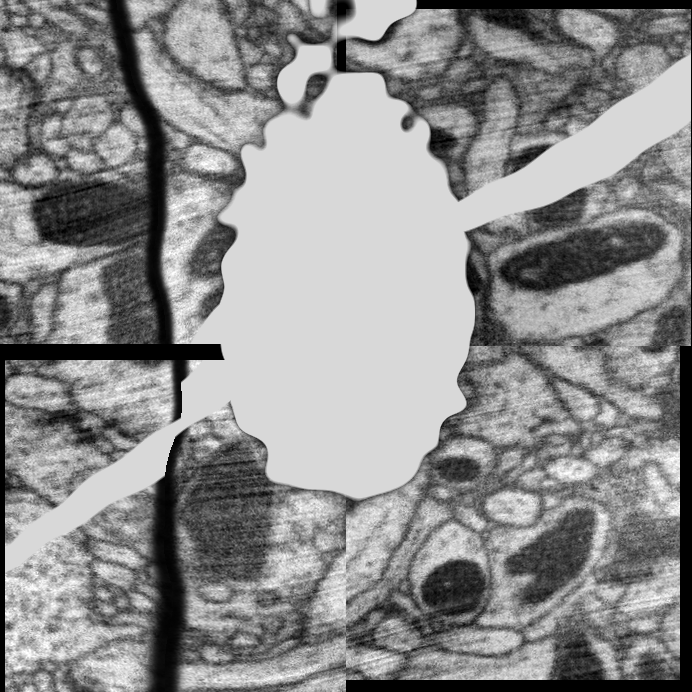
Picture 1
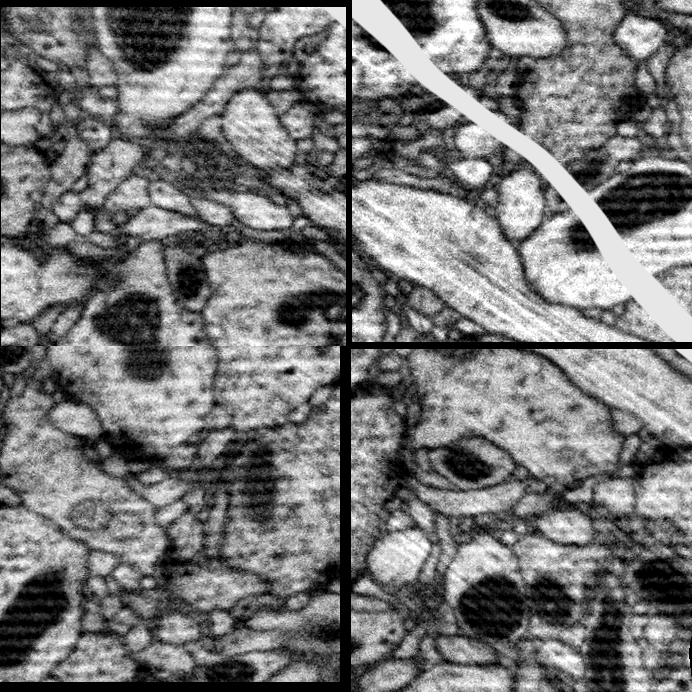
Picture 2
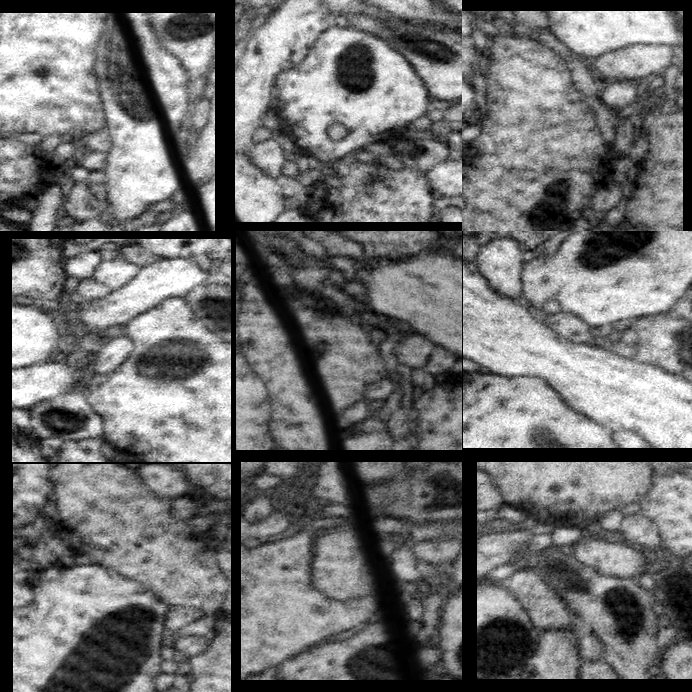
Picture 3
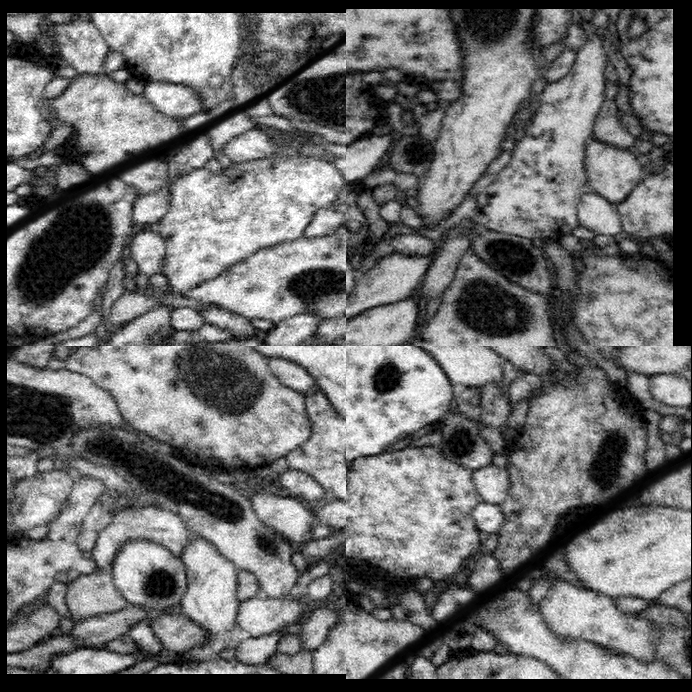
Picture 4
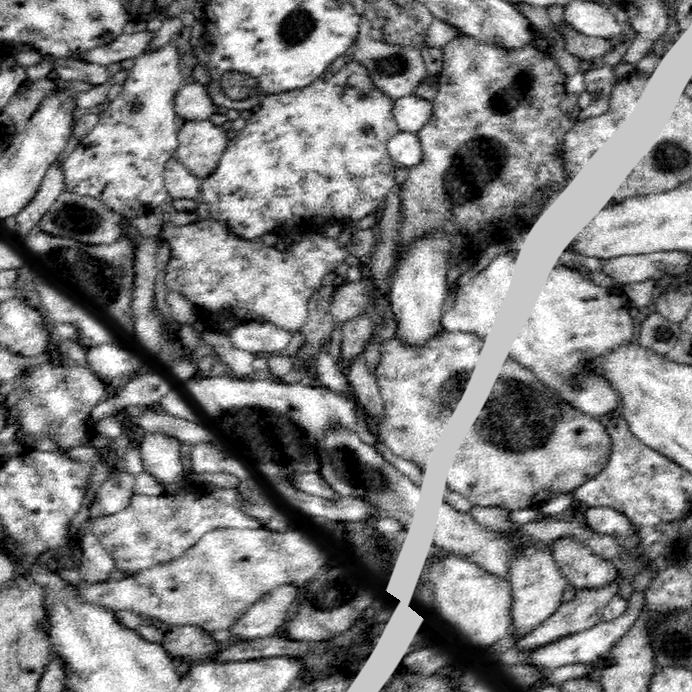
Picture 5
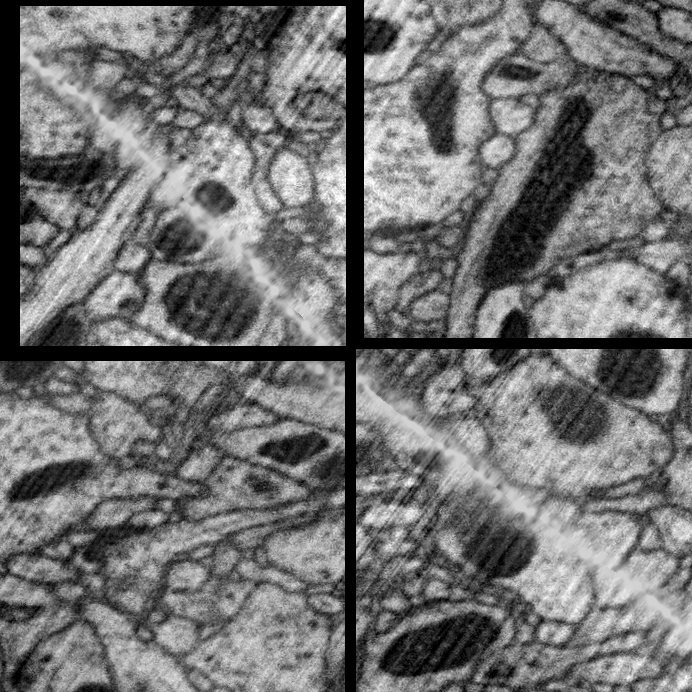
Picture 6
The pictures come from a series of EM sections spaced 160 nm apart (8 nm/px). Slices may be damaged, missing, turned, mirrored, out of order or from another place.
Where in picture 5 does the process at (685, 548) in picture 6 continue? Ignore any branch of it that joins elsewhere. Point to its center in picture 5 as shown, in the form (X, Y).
(603, 520)

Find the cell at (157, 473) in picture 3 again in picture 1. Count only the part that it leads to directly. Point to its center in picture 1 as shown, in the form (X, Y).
(28, 391)

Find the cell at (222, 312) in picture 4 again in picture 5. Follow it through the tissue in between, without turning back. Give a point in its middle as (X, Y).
(187, 643)

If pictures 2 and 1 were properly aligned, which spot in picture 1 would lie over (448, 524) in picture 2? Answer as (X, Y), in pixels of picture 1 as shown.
(407, 520)

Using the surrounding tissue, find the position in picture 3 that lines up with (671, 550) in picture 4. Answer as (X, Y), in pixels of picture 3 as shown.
(668, 261)

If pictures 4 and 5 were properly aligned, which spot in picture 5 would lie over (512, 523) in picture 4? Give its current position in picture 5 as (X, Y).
(424, 152)

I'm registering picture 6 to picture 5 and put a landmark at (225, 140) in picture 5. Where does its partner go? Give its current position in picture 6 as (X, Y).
(312, 156)

